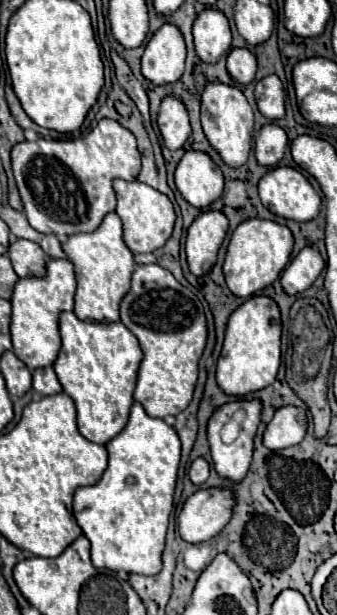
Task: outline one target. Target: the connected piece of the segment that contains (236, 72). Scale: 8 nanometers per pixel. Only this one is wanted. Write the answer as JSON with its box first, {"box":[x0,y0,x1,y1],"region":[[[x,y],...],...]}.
{"box":[227,49,257,85],"region":[[[231,49],[227,55],[227,71],[237,83],[249,85],[255,79],[257,71],[255,55],[249,49]]]}

